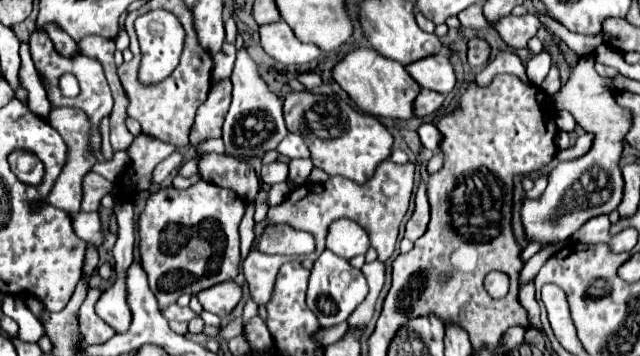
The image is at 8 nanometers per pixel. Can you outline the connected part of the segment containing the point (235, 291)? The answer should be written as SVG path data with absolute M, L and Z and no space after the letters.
M220 282L208 290L202 290L200 294L196 294L196 298L204 306L204 310L222 318L238 304L238 300L242 298L242 290L236 282Z

